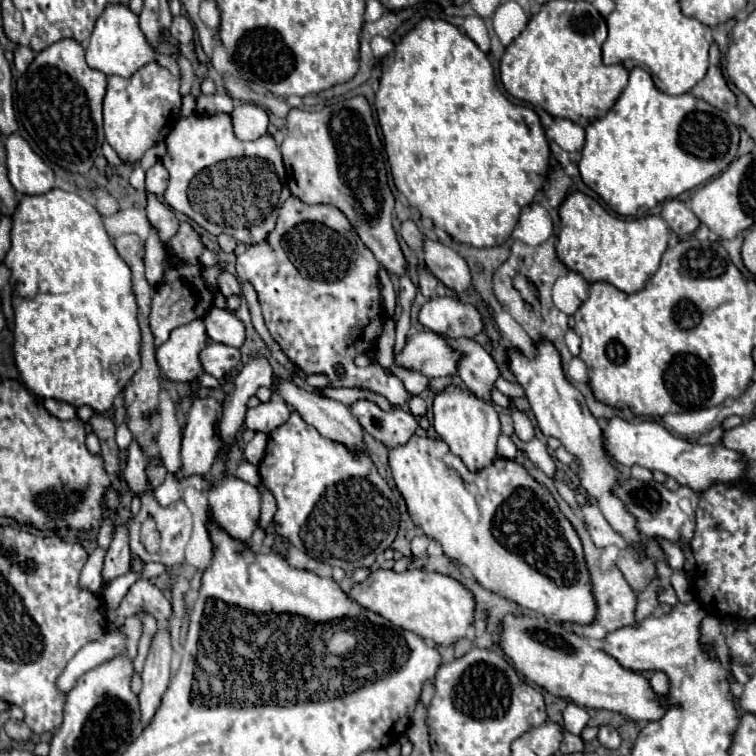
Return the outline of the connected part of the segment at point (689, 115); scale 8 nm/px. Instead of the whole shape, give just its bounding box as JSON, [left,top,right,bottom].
[580,67,738,217]

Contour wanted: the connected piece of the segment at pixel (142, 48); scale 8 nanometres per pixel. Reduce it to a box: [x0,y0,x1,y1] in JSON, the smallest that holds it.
[86,5,156,77]

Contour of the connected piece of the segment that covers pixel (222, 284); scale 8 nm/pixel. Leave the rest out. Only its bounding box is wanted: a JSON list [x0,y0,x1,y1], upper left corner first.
[218,271,240,297]

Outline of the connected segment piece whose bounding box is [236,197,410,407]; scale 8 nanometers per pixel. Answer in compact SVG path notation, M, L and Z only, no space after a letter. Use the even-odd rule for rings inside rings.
M290 197L282 205L276 229L268 235L268 241L248 247L246 253L238 255L236 261L238 279L242 283L252 283L256 289L270 335L296 367L300 367L304 373L326 375L332 387L368 389L386 397L394 407L404 407L410 399L410 393L406 391L400 377L386 373L380 365L362 369L354 363L358 355L376 349L376 339L382 335L382 327L388 317L382 305L378 267L380 263L376 261L374 253L360 243L358 233L340 209L332 205L306 205L298 197ZM336 363L342 363L346 369L342 379L336 377Z

